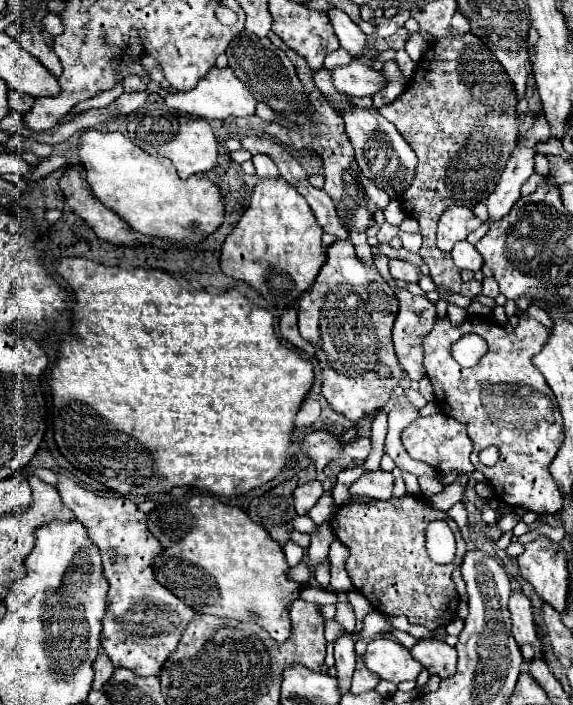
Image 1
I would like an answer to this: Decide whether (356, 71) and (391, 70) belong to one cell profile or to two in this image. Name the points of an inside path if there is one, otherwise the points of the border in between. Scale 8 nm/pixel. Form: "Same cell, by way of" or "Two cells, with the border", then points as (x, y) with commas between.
Two cells, with the border (373, 97), (373, 95), (376, 92), (378, 92), (378, 90), (384, 85), (385, 82), (381, 71)

